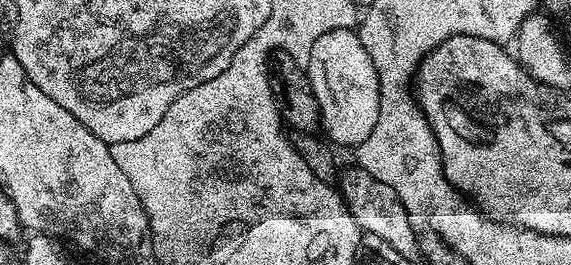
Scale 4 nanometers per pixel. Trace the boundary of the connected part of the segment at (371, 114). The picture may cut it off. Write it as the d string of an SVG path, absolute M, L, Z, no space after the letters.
M335 29L318 35L306 68L310 87L314 87L318 99L320 123L327 140L336 147L360 146L366 135L374 131L374 123L378 123L380 96L378 71L374 71L374 63L370 63L370 55L366 55L366 47L362 47L359 32L356 29Z

